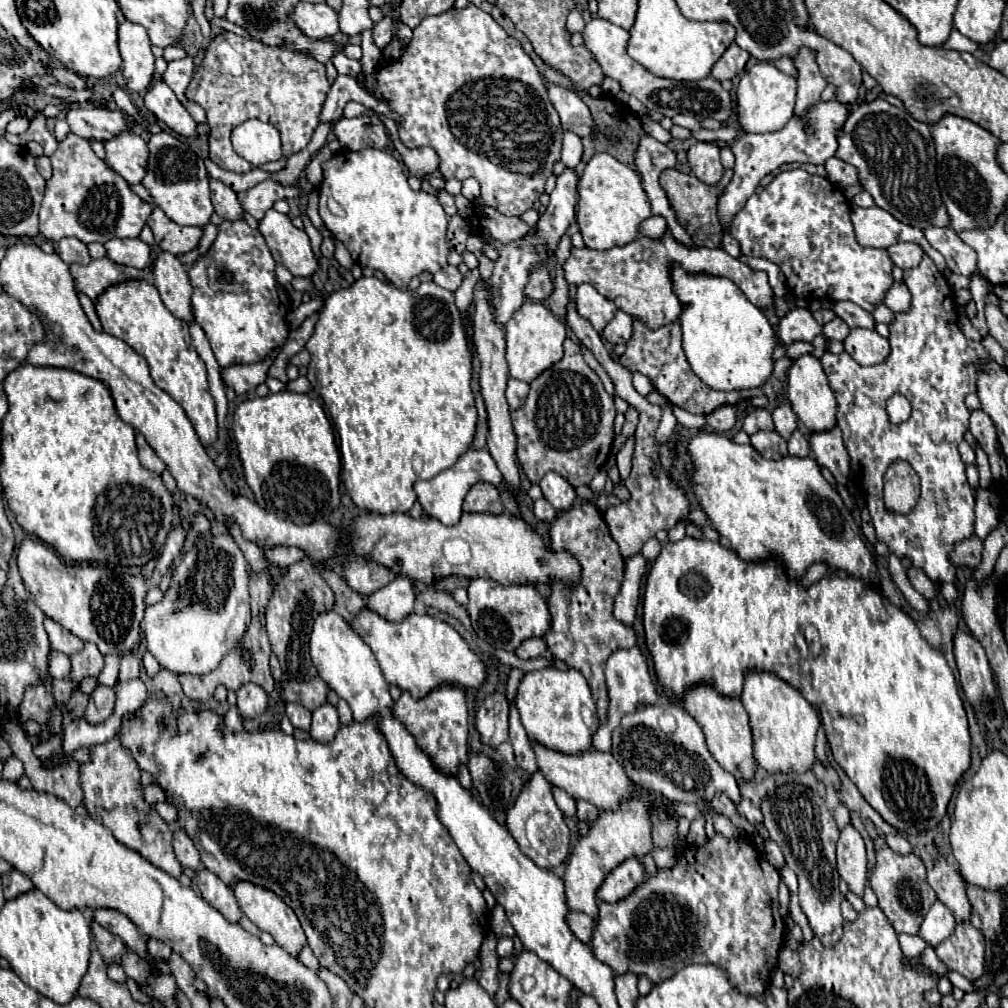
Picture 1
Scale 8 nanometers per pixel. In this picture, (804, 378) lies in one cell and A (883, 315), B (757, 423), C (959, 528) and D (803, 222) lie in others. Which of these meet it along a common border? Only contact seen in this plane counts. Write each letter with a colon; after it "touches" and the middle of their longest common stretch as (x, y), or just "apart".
A: apart
B: apart
C: touches (831, 390)
D: apart

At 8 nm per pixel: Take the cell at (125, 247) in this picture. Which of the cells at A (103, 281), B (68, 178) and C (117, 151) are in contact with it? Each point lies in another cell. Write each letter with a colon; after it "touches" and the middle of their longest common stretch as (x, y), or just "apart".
A: touches (126, 264)
B: touches (120, 237)
C: apart

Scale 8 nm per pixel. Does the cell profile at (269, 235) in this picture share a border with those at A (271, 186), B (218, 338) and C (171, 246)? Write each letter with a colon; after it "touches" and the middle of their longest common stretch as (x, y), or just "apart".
A: touches (264, 214)
B: touches (267, 246)
C: apart

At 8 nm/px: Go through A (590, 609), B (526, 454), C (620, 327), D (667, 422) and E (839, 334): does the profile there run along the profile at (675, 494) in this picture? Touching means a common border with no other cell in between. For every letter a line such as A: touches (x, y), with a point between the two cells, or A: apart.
A: touches (612, 536)
B: touches (577, 340)
C: touches (603, 339)
D: touches (657, 429)
E: apart

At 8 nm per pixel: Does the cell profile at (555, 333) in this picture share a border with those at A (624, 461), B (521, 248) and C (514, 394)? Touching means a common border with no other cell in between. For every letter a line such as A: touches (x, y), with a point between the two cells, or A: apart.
A: apart
B: touches (515, 311)
C: touches (519, 379)

